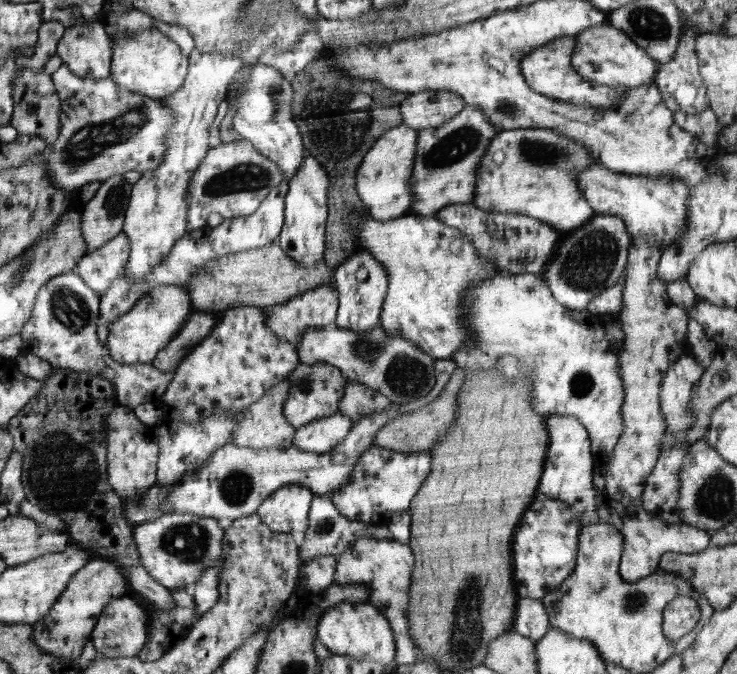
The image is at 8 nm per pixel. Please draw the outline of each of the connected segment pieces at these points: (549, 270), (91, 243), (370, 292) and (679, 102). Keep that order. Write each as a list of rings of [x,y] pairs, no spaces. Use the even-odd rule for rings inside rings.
[[[602,214],[592,217],[584,225],[563,233],[553,260],[546,262],[541,278],[554,292],[555,298],[572,310],[583,311],[587,305],[612,288],[627,267],[630,245],[633,243],[626,223],[620,216]]]
[[[122,175],[104,181],[98,192],[83,207],[83,235],[87,254],[97,252],[123,232],[132,185]]]
[[[355,251],[342,265],[336,267],[335,288],[339,293],[339,313],[335,326],[358,335],[369,334],[379,325],[383,303],[388,294],[387,268],[370,253]]]
[[[682,10],[681,21],[683,22],[683,36],[680,37],[680,44],[676,52],[675,60],[658,64],[658,70],[652,84],[659,87],[663,99],[666,101],[666,105],[673,111],[682,111],[689,115],[695,115],[711,107],[706,96],[707,88],[698,70],[696,38],[698,38],[701,33],[693,28],[688,17],[683,17]]]

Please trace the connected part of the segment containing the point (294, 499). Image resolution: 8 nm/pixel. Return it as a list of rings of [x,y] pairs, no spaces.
[[[284,485],[259,506],[256,516],[277,533],[293,533],[299,537],[310,528],[314,500],[314,492],[308,487]]]

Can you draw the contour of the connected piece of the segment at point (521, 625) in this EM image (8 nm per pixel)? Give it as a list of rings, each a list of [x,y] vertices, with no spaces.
[[[520,597],[519,612],[516,613],[515,631],[537,642],[550,628],[549,616],[543,602]]]

